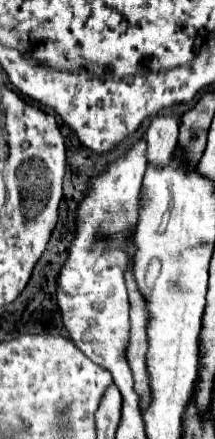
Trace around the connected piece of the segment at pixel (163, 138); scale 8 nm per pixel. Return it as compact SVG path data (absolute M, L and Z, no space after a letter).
M155 117L151 127L147 129L147 163L165 167L171 161L173 149L177 147L177 133L179 133L179 119L169 117Z

